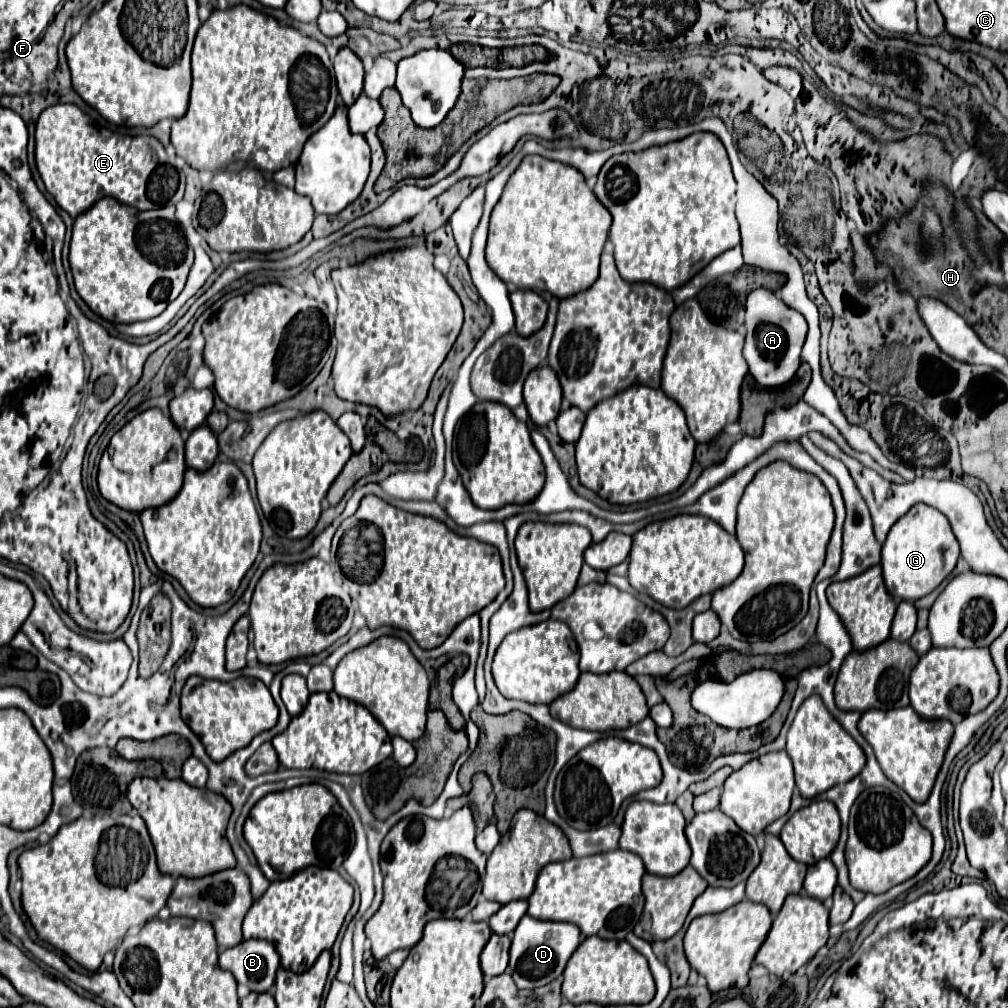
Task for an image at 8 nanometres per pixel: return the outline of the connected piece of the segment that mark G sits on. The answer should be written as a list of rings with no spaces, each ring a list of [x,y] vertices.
[[[915,504],[903,518],[895,522],[881,550],[881,568],[887,592],[895,602],[915,602],[933,592],[955,568],[959,560],[959,544],[945,516],[927,506]]]

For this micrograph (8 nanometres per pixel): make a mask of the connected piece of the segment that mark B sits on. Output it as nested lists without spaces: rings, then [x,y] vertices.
[[[243,940],[219,954],[219,966],[229,970],[237,984],[249,986],[251,992],[269,992],[275,984],[279,954],[267,940]]]

